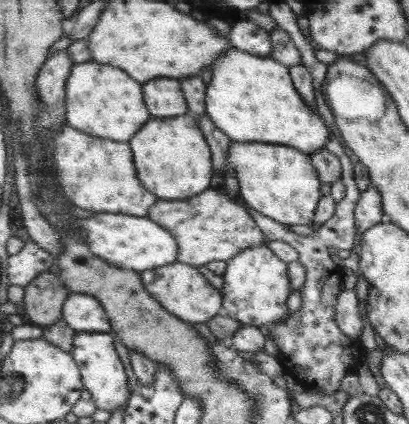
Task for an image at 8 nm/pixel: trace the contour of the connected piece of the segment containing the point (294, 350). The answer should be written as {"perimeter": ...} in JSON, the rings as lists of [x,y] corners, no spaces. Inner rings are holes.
{"perimeter":[[[330,133],[330,141],[325,147],[330,153],[338,156],[341,163],[342,177],[346,191],[342,200],[336,202],[332,217],[325,221],[319,228],[313,229],[307,236],[294,233],[289,226],[281,224],[278,220],[270,219],[243,202],[244,208],[252,216],[256,225],[261,228],[266,241],[284,241],[291,245],[299,255],[300,265],[304,265],[306,277],[300,295],[302,303],[297,312],[290,314],[285,323],[271,326],[267,331],[267,342],[271,347],[278,347],[278,354],[283,374],[294,377],[305,391],[322,391],[324,395],[333,395],[338,392],[340,379],[344,375],[358,368],[358,345],[350,340],[336,323],[337,303],[340,301],[342,291],[342,279],[330,277],[336,273],[336,265],[330,259],[330,247],[335,249],[351,249],[355,237],[357,225],[354,225],[354,208],[356,201],[360,201],[362,191],[357,186],[356,173],[350,157],[346,154],[340,141]]]}

